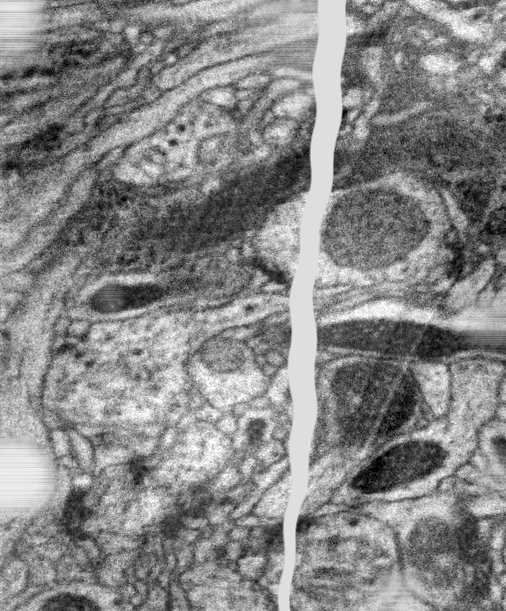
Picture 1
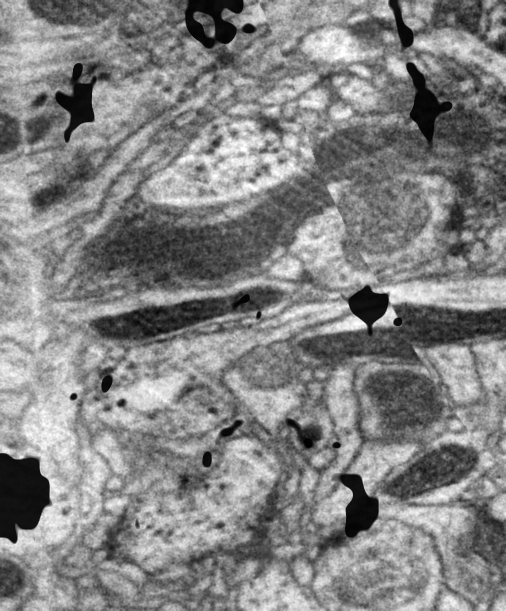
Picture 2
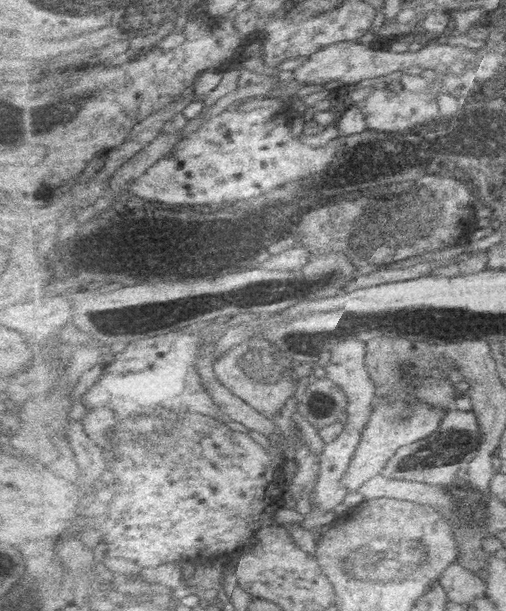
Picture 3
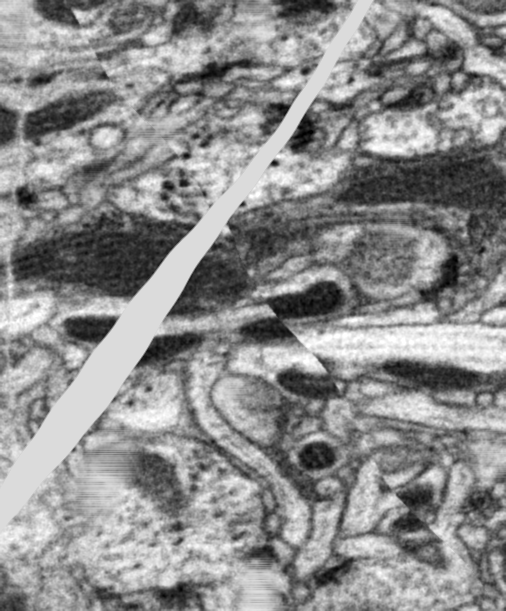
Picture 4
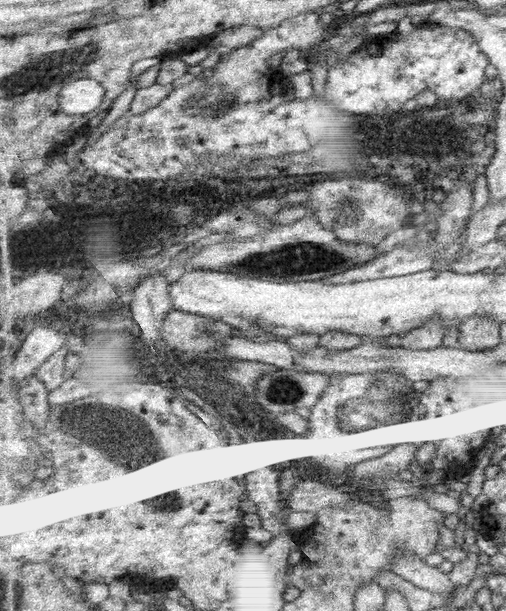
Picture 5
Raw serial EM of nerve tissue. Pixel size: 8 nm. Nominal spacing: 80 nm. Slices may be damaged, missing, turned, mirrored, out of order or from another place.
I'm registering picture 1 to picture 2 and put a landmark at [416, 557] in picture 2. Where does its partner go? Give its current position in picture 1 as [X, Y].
[377, 553]

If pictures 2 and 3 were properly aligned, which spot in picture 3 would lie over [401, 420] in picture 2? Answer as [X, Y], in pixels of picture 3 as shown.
[409, 398]

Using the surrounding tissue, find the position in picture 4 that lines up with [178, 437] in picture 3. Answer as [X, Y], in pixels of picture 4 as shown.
[173, 465]

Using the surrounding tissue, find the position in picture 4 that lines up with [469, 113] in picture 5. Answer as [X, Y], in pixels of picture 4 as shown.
[501, 162]

